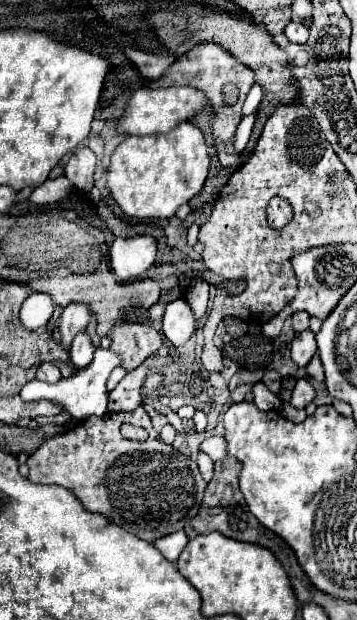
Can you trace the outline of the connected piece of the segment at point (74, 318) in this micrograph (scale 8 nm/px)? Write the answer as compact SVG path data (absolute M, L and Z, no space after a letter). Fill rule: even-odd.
M71 303L63 309L63 315L59 317L59 335L61 335L61 345L65 345L65 351L71 347L71 339L87 329L87 321L91 317L91 311L87 305L81 303Z

